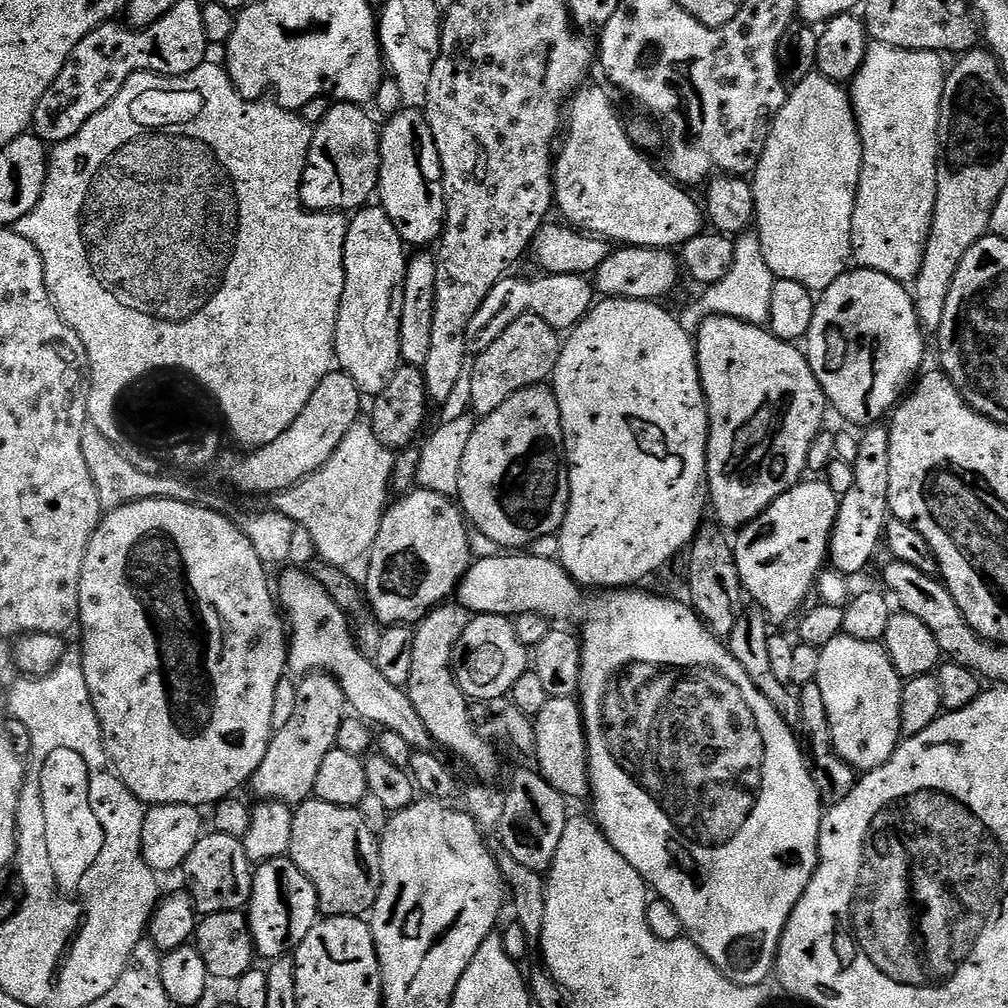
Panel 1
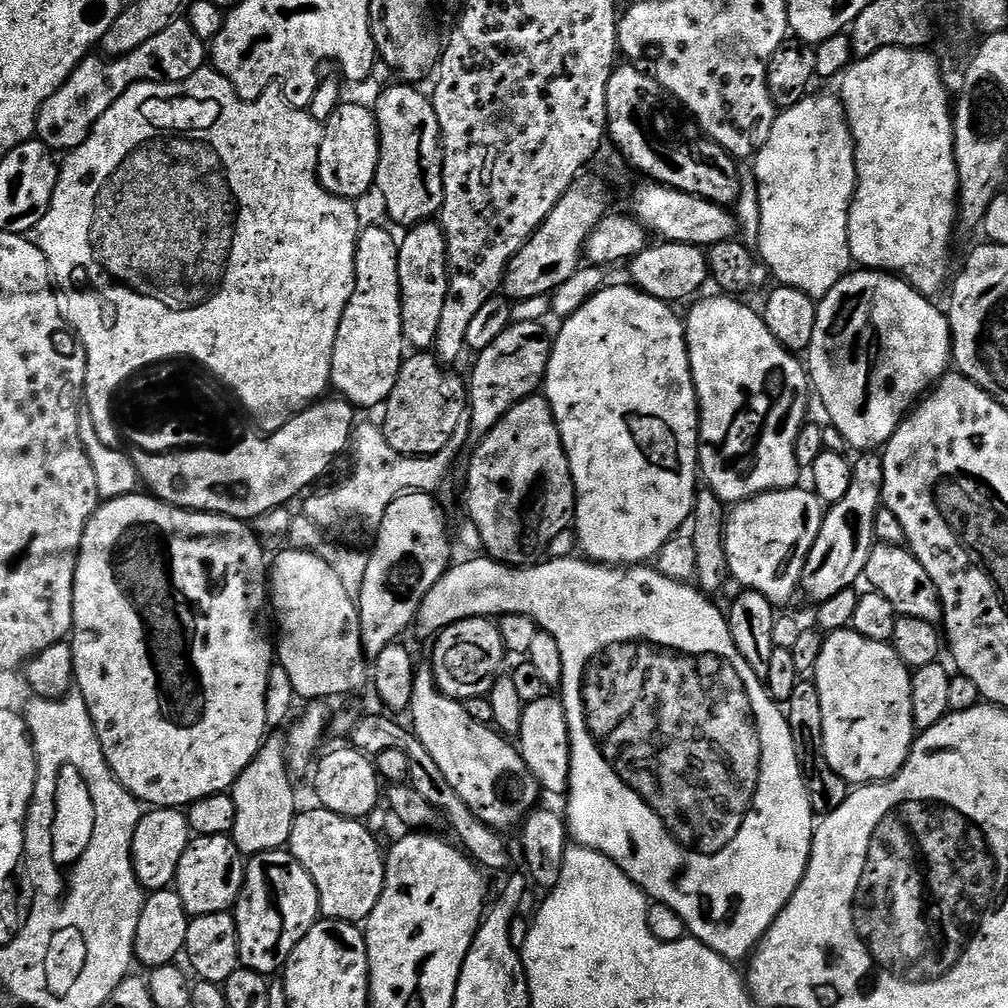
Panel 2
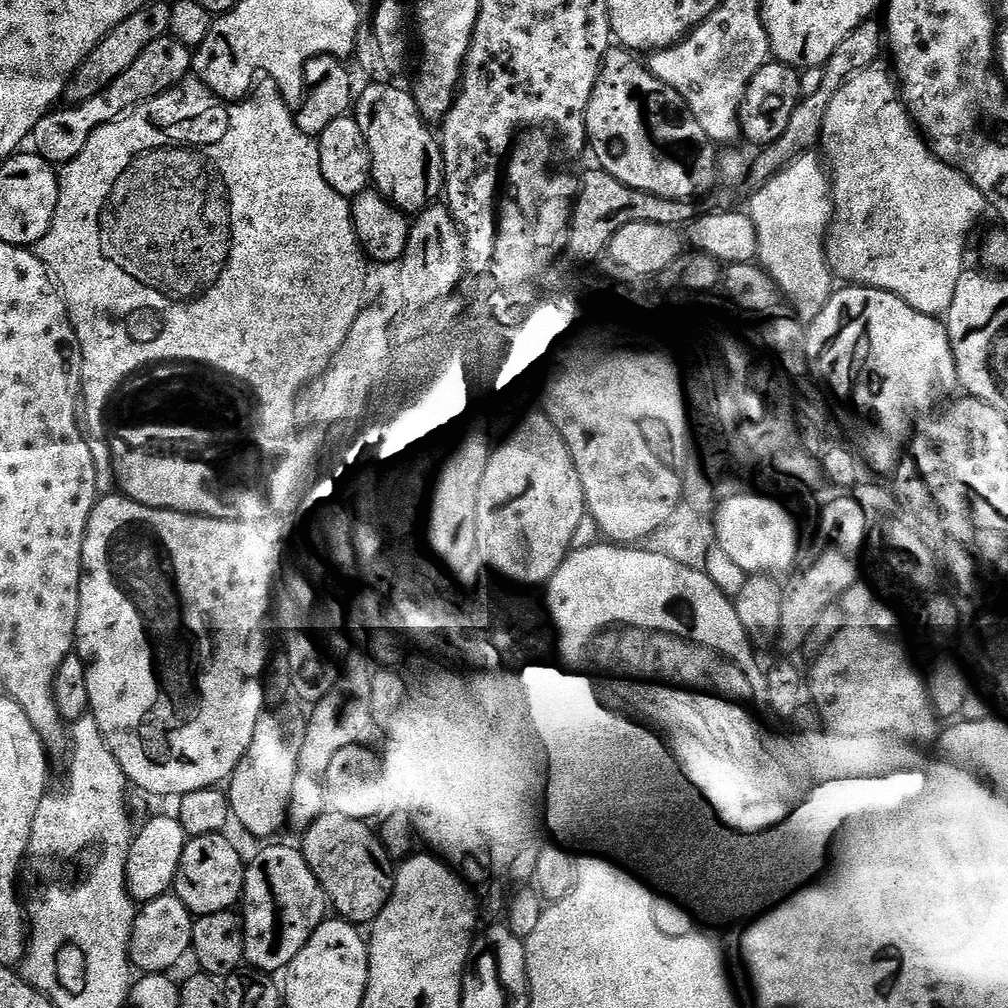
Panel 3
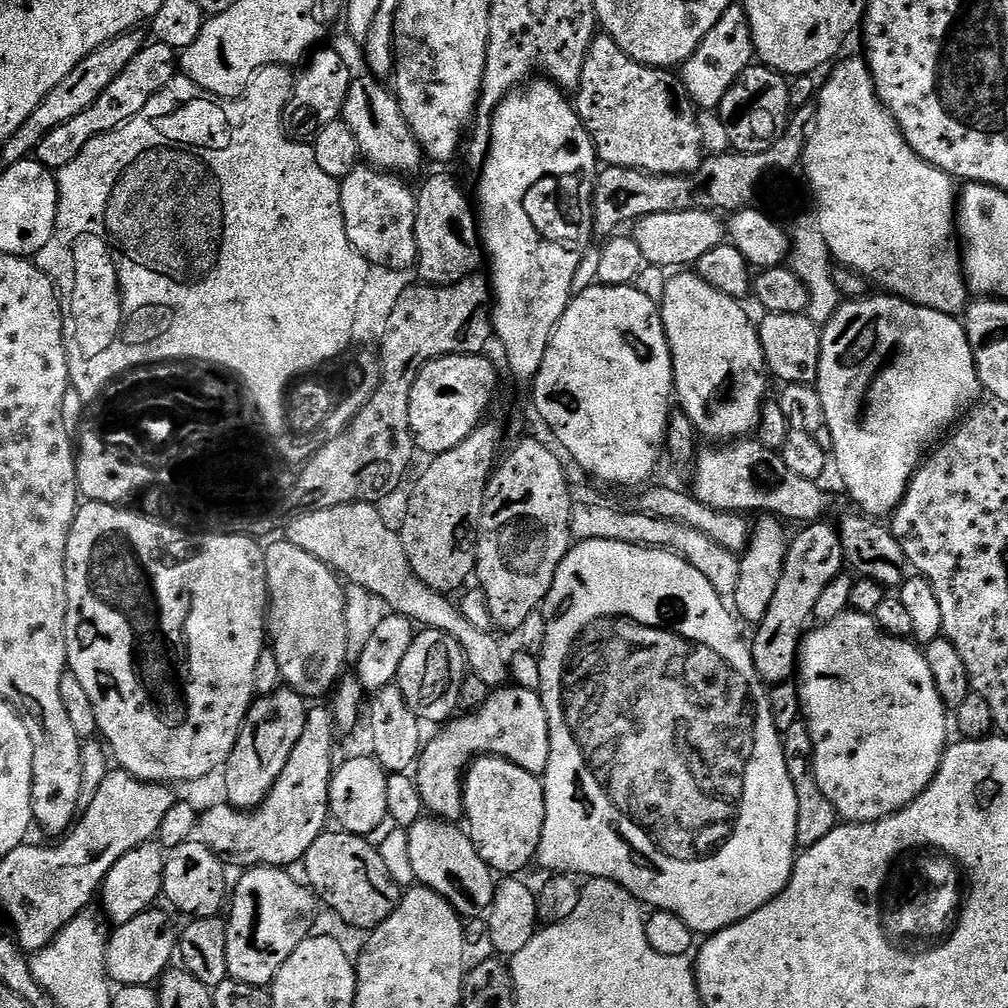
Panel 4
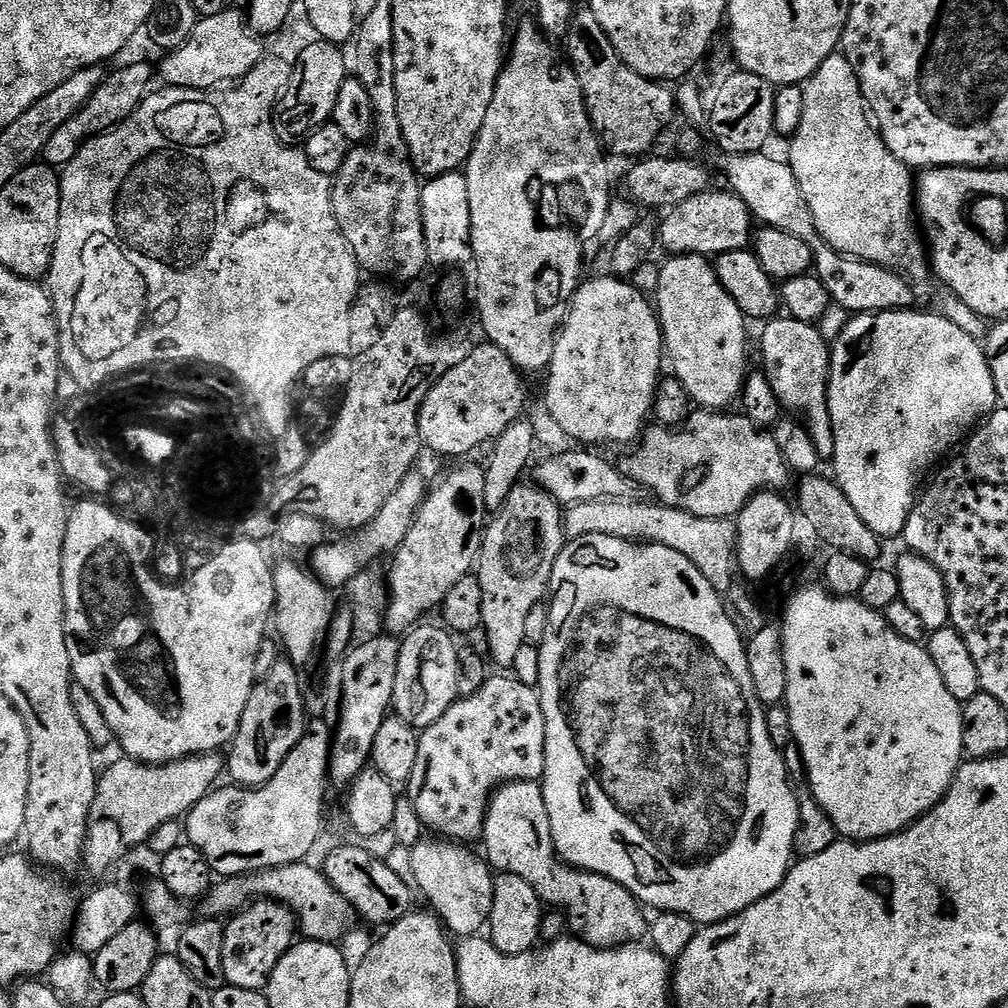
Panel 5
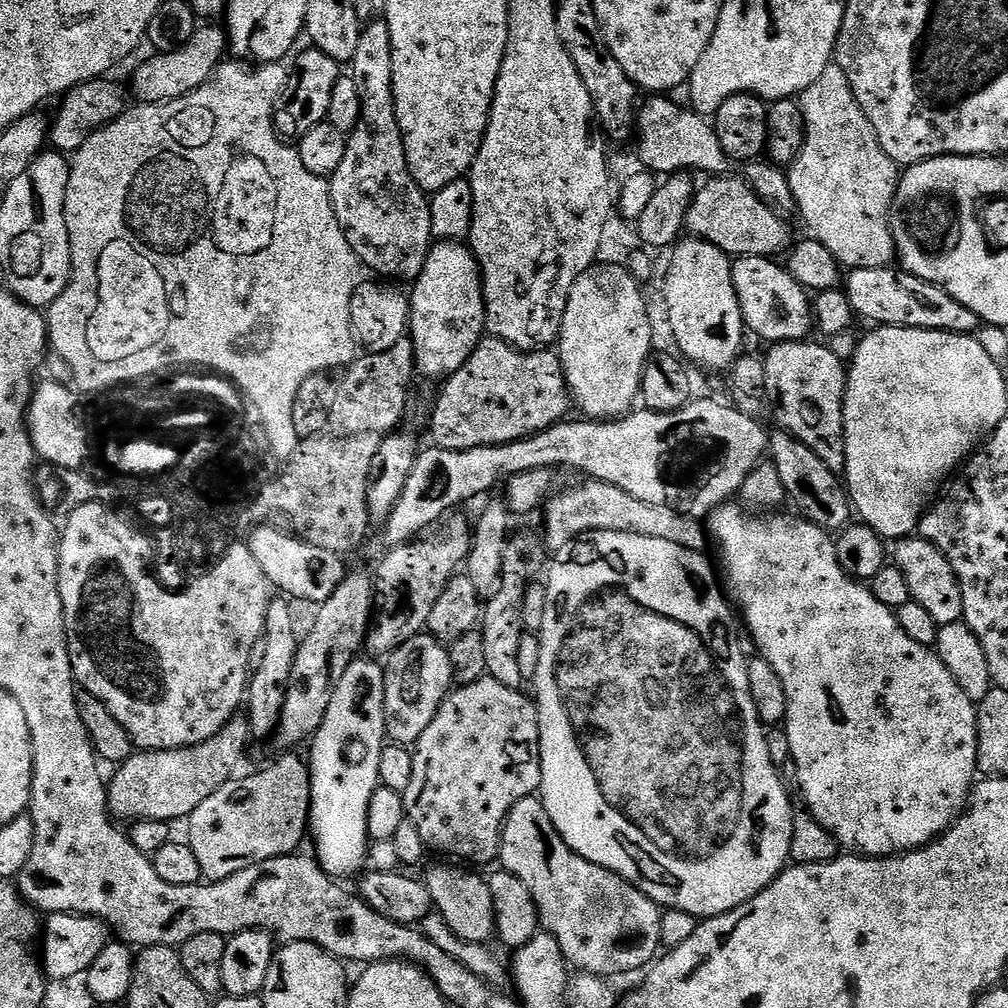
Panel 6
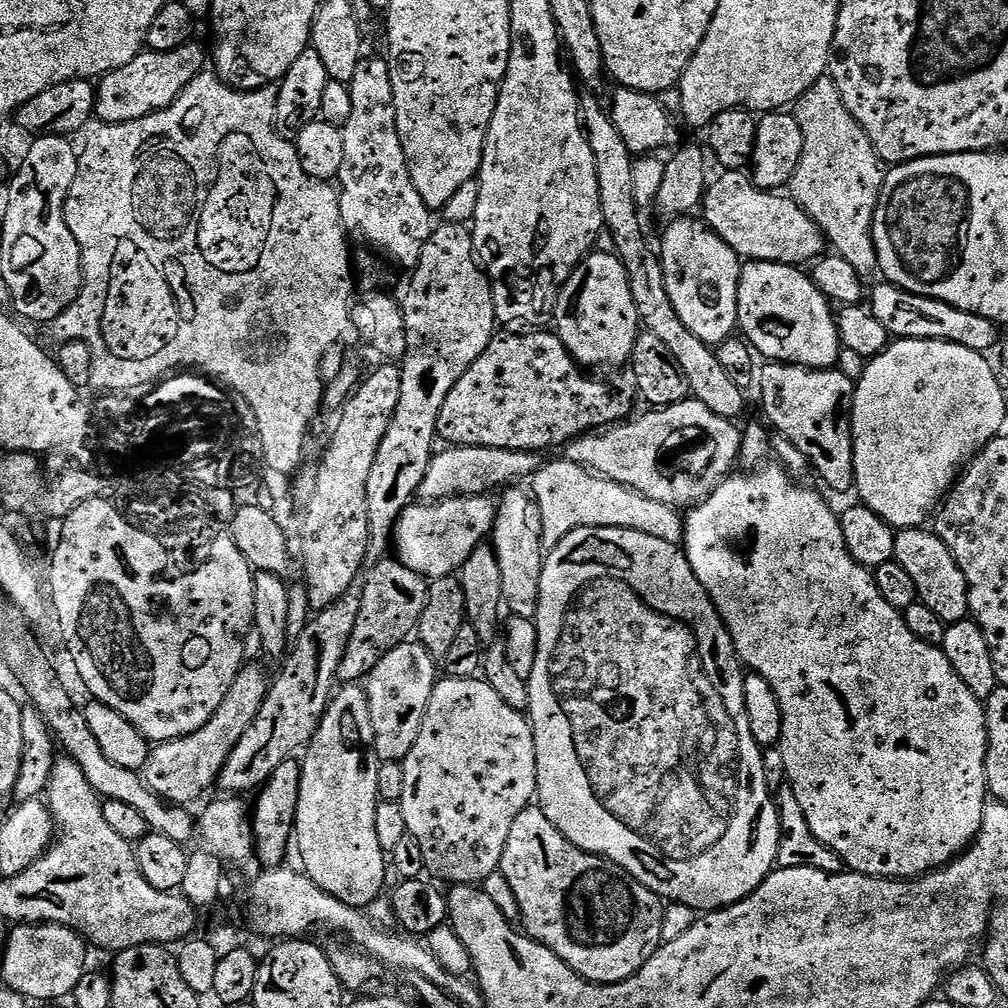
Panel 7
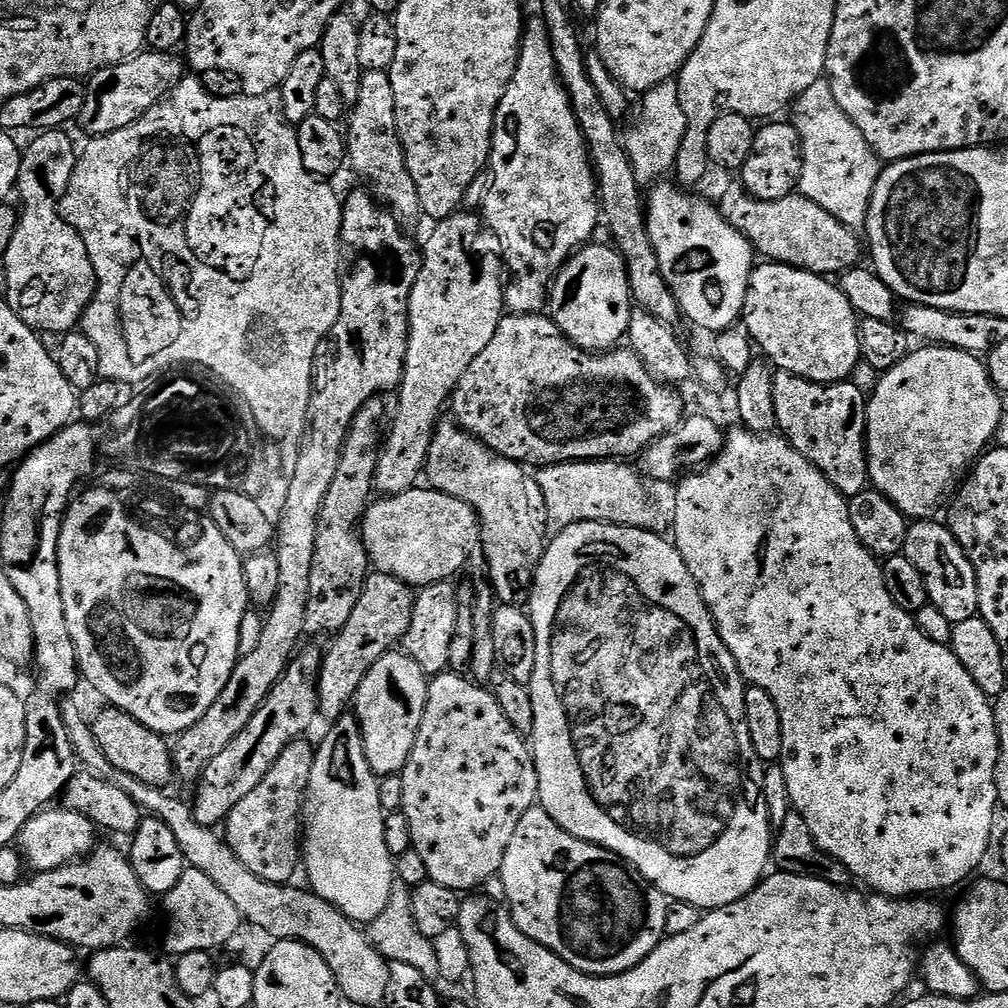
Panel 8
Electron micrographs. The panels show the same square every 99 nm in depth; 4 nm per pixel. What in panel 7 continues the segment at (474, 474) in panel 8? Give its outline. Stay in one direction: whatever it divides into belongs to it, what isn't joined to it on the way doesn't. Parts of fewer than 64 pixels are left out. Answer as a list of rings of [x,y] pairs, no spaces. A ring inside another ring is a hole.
[[[508,486],[503,489],[504,497],[499,498],[496,505],[490,543],[498,558],[498,571],[504,591],[503,607],[518,618],[535,620],[536,595],[540,589],[540,575],[544,569],[545,558],[540,542],[542,518],[533,497],[525,489],[524,493],[520,488],[523,487]]]

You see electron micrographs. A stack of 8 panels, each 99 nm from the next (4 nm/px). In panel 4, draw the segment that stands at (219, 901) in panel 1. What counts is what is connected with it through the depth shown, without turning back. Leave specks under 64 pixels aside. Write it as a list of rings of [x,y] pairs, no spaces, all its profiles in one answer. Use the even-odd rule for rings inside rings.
[[[199,839],[187,840],[182,846],[171,849],[167,853],[164,861],[164,890],[163,899],[169,900],[180,912],[185,912],[185,917],[201,920],[207,916],[220,916],[225,911],[226,901],[230,896],[230,880],[224,873],[226,864],[215,852],[208,849],[205,844],[200,843]]]

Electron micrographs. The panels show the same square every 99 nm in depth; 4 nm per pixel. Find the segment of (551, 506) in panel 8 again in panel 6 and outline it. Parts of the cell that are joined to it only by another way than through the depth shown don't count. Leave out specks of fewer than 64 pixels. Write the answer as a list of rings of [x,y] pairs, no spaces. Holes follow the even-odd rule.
[[[585,479],[583,483],[578,485],[577,488],[568,488],[565,492],[557,491],[543,505],[544,532],[542,531],[542,539],[549,553],[554,554],[558,550],[562,550],[562,546],[566,546],[571,540],[578,539],[579,536],[585,536],[588,532],[601,532],[602,530],[642,534],[646,538],[662,538],[665,542],[678,542],[678,546],[686,546],[695,552],[705,551],[704,536],[706,540],[706,528],[697,517],[678,514],[667,508],[665,504],[654,505],[650,502],[642,502],[638,498],[626,494],[626,490],[618,490],[618,486],[610,486],[601,480]]]

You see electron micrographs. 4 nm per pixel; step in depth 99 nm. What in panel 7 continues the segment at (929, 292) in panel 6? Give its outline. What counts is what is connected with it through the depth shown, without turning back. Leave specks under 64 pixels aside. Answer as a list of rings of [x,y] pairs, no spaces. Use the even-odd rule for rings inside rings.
[[[880,282],[876,289],[871,289],[870,307],[874,318],[886,326],[889,337],[901,340],[945,340],[958,346],[966,346],[966,350],[991,353],[997,347],[1002,335],[996,321],[982,318],[977,312],[958,310],[938,298],[930,298],[922,294],[912,294],[894,284]]]

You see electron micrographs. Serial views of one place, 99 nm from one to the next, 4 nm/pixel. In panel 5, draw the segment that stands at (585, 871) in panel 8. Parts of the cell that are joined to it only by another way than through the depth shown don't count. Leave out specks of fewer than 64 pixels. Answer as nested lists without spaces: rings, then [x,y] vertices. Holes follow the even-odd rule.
[[[519,780],[513,784],[502,784],[492,793],[492,798],[488,801],[488,813],[484,819],[483,844],[483,855],[497,873],[518,874],[518,878],[530,882],[530,886],[534,886],[541,901],[548,906],[553,904],[551,906],[553,909],[563,913],[567,927],[586,943],[592,944],[595,948],[618,948],[622,944],[635,944],[647,937],[650,927],[649,917],[647,915],[644,917],[645,909],[640,901],[630,894],[630,890],[605,876],[573,868],[571,864],[564,863],[556,853],[544,789],[539,783]]]

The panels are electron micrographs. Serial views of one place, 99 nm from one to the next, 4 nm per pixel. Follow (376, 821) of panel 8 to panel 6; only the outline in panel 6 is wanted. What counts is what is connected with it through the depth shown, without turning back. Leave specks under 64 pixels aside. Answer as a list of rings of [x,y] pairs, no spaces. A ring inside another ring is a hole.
[[[364,659],[353,660],[336,683],[326,718],[322,718],[322,726],[310,741],[312,757],[309,755],[306,760],[312,799],[308,819],[311,835],[316,835],[314,856],[333,878],[355,877],[365,867],[370,847],[366,818],[370,798],[381,787],[378,762],[386,747],[384,664]]]

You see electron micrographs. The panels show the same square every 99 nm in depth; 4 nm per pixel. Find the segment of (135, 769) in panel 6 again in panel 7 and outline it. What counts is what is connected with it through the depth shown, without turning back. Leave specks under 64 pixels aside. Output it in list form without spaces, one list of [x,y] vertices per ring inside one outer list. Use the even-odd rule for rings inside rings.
[[[251,662],[245,663],[226,698],[208,722],[194,734],[157,743],[149,751],[148,761],[142,770],[144,783],[170,805],[192,806],[192,803],[219,777],[220,770],[242,734],[250,726],[268,693],[270,676]]]

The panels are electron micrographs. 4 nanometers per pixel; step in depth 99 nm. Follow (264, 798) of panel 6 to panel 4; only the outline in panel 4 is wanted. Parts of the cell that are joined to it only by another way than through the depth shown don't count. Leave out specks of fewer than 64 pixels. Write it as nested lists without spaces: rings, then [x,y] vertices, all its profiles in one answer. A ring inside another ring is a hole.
[[[352,674],[345,675],[336,684],[335,694],[332,708],[313,707],[309,711],[306,730],[302,730],[302,738],[298,738],[298,746],[294,746],[286,770],[278,774],[278,782],[274,782],[270,794],[257,808],[245,810],[221,802],[199,813],[200,843],[229,865],[241,864],[244,870],[257,866],[284,868],[292,866],[288,864],[299,865],[306,850],[310,850],[326,831],[327,824],[324,823],[330,820],[328,795],[334,771],[332,751],[336,748],[336,724],[342,731],[350,731],[360,720],[360,703],[366,700],[364,687]]]

